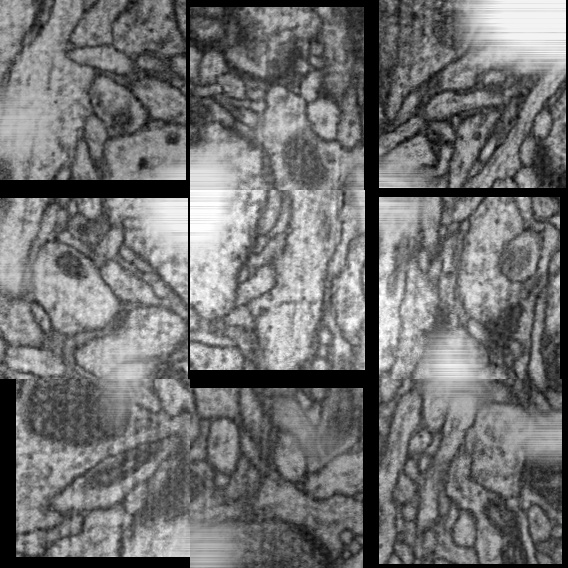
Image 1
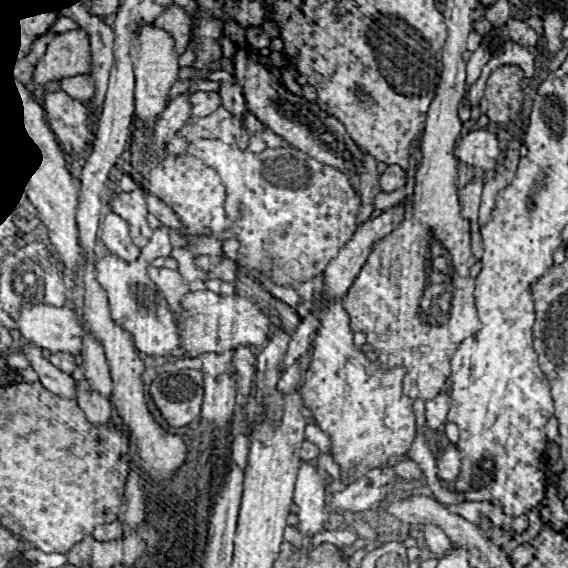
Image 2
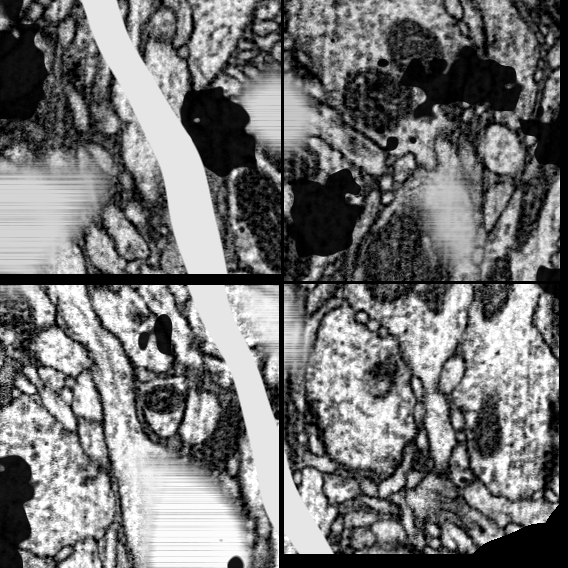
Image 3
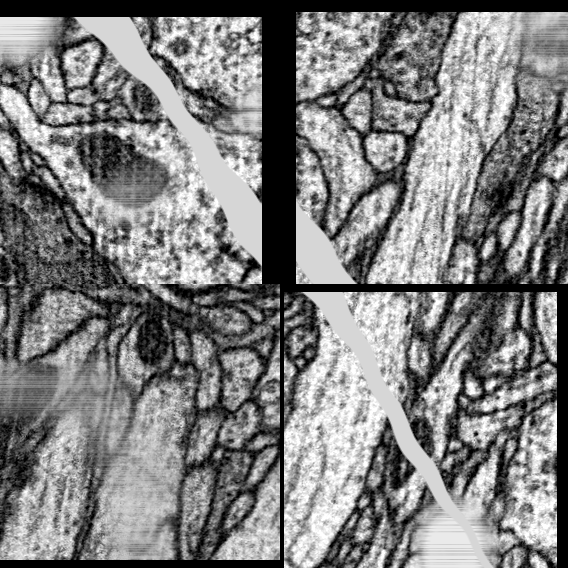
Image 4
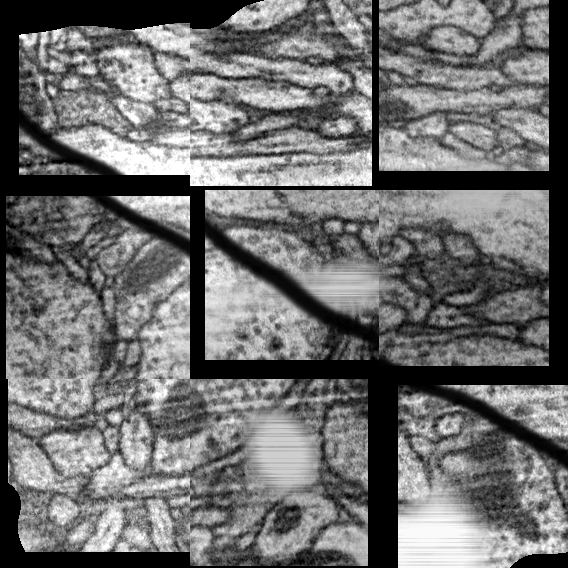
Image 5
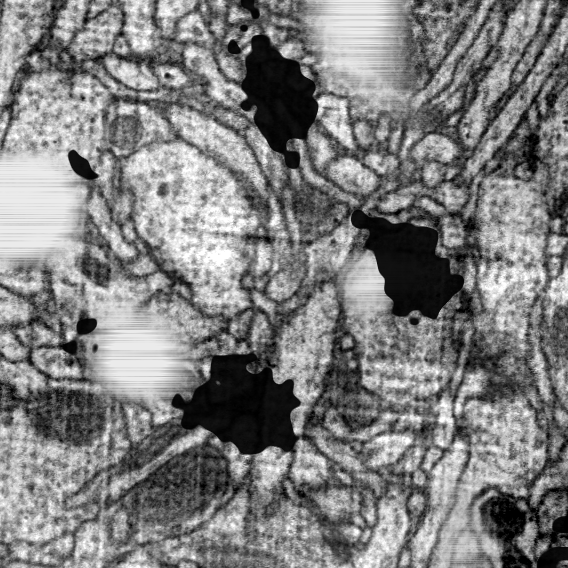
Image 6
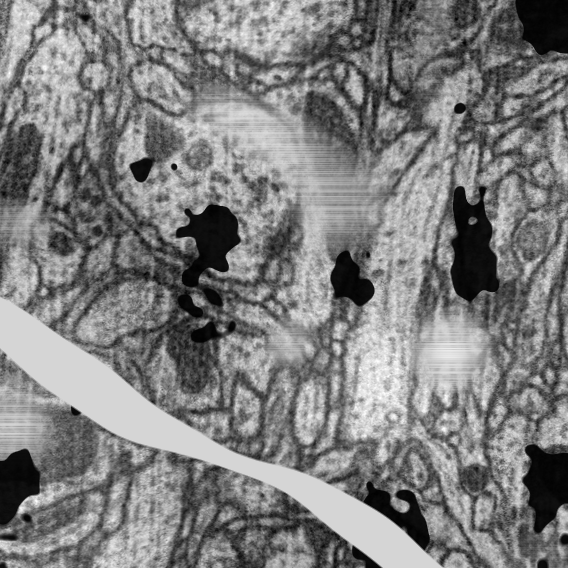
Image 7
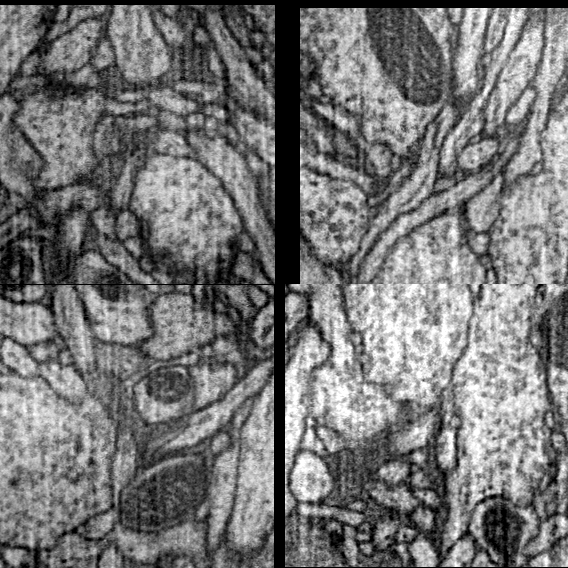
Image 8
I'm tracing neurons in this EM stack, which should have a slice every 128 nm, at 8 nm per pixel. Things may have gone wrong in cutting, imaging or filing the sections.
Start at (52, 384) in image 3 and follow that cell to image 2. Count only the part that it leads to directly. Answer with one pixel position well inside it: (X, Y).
(64, 361)

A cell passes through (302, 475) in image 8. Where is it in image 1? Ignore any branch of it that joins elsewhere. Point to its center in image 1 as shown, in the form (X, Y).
(290, 458)

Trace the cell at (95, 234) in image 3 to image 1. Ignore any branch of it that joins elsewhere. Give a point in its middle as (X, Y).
(96, 131)

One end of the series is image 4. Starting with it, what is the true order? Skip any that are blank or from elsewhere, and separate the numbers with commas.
4, 5, 7, 1, 6, 8, 2, 3

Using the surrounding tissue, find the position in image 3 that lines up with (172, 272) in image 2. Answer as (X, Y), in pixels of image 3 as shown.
(150, 269)

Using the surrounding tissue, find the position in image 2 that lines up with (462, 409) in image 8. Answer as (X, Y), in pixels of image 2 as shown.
(462, 411)

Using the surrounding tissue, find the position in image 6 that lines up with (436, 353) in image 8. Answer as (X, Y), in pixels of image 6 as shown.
(436, 355)

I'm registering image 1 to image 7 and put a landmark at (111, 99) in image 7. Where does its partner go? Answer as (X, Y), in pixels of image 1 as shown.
(94, 110)

